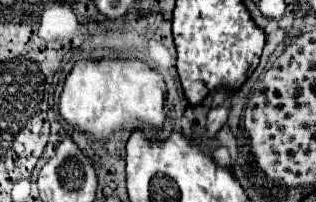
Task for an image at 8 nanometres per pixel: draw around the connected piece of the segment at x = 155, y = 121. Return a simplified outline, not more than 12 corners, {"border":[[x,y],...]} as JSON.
{"border":[[140,59],[78,61],[60,115],[104,145],[162,127],[162,75]]}

